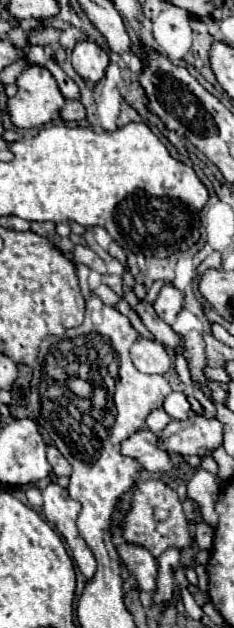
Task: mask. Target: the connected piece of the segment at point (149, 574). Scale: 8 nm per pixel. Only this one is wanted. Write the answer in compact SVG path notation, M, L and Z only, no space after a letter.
M121 543L115 549L117 549L123 565L137 579L137 587L147 593L155 591L155 577L157 577L155 557L137 543Z

